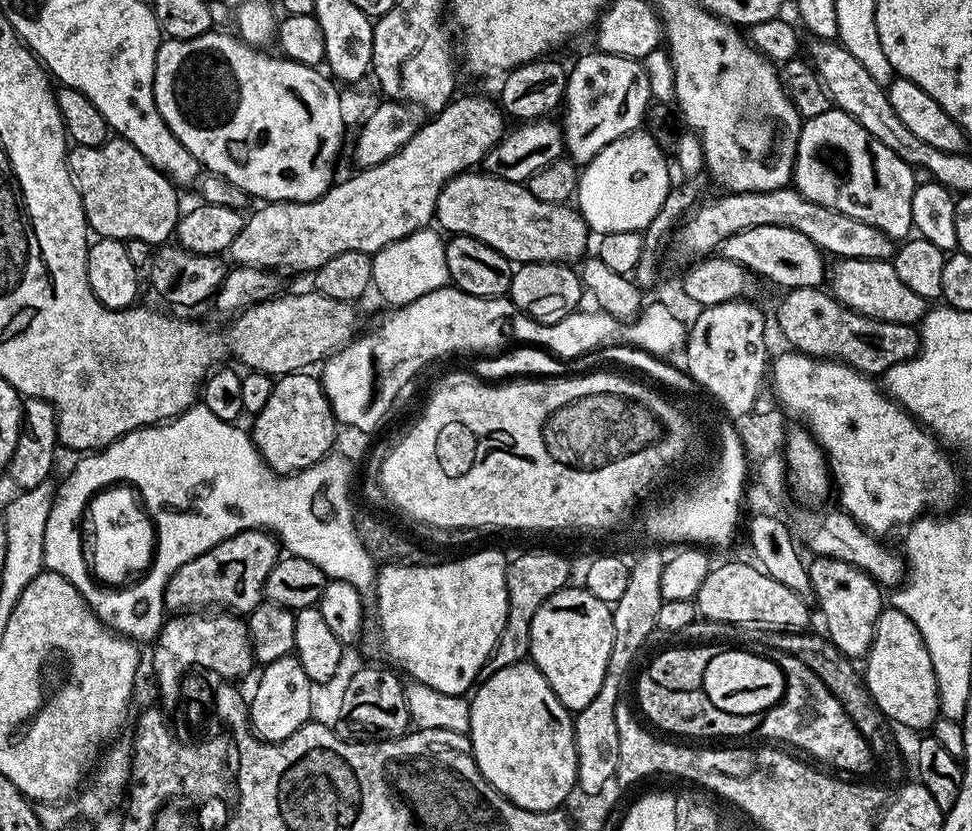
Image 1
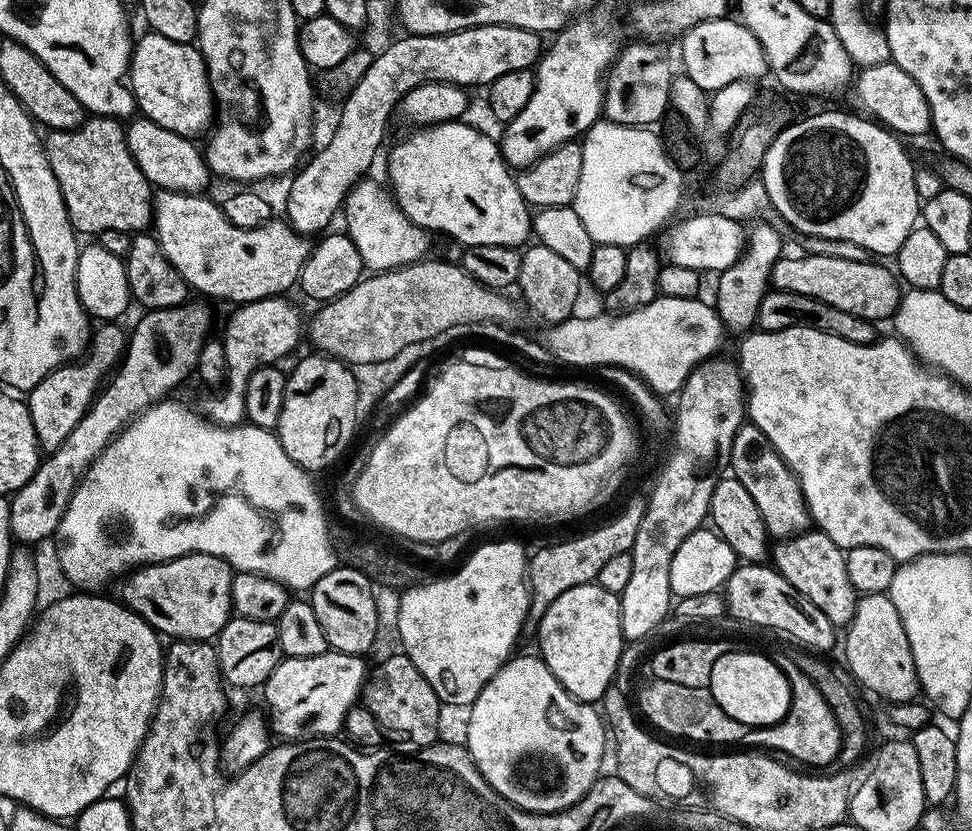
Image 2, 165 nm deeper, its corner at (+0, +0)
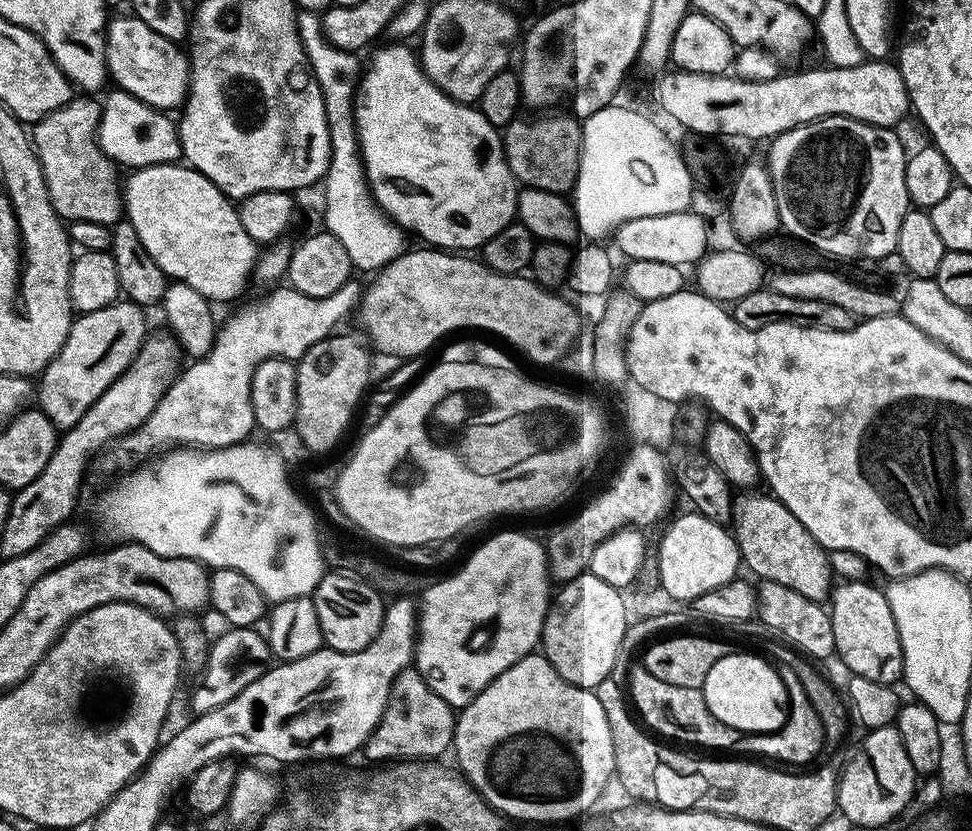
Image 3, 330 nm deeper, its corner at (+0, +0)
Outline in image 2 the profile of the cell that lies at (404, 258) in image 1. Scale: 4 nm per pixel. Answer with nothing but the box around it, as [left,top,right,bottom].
[342,178,429,271]

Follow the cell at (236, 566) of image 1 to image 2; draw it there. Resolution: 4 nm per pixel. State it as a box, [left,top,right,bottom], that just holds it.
[119,552,234,641]

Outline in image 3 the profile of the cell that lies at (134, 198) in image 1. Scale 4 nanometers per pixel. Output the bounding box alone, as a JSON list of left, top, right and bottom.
[30,94,122,226]

